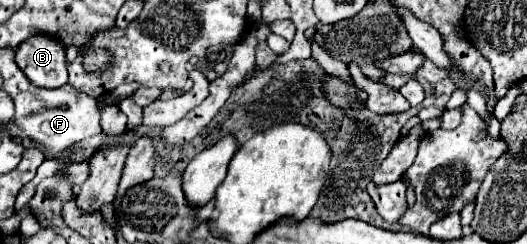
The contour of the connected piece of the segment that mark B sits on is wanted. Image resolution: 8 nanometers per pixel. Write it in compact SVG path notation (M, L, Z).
M32 33L18 45L16 63L34 85L52 89L68 83L66 47L54 35Z

